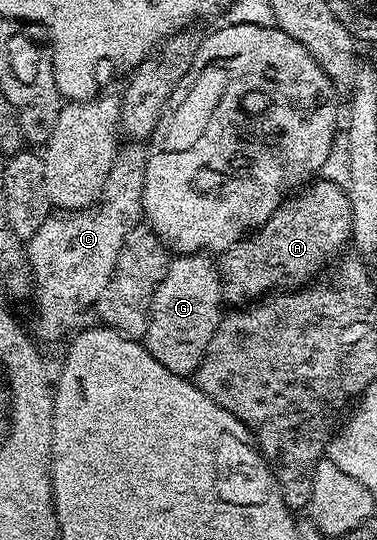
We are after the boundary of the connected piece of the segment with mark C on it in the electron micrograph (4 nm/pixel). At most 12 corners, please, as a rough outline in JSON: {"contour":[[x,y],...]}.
{"contour":[[128,142],[94,207],[26,240],[34,334],[70,336],[144,218],[147,153]]}

